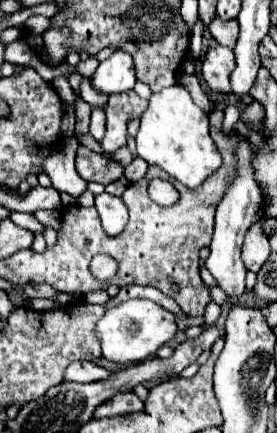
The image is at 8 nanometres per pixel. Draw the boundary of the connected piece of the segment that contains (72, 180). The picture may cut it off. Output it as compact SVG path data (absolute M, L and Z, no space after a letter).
M67 138L67 140L63 140L63 144L59 148L55 148L51 154L47 154L41 164L41 172L51 178L53 188L57 188L59 192L67 192L75 198L87 190L85 188L87 182L83 178L79 178L79 174L75 170L77 148L79 148L77 138Z

